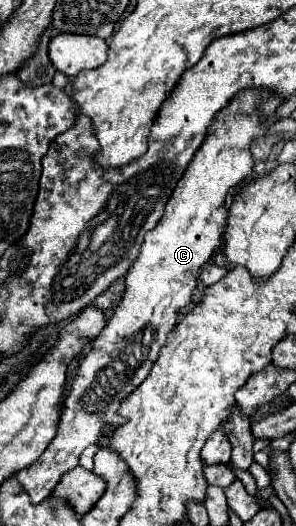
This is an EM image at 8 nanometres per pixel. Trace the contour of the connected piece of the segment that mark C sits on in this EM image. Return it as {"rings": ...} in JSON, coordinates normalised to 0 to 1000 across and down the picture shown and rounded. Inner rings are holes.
{"rings":[[[838,169],[804,177],[804,184],[736,215],[709,260],[696,260],[615,344],[601,344],[534,428],[493,443],[473,485],[432,511],[412,572],[385,587],[351,629],[311,648],[311,667],[277,679],[250,709],[189,831],[101,892],[54,899],[54,911],[101,941],[108,956],[135,956],[176,937],[203,907],[264,884],[270,861],[297,846],[351,835],[358,812],[412,808],[412,800],[426,800],[399,785],[405,766],[500,717],[534,683],[534,667],[588,629],[608,587],[642,576],[682,508],[750,462],[764,432],[757,378],[777,356],[811,352],[851,333],[858,302],[845,272],[872,260],[899,260],[905,241],[939,230],[932,219],[905,226],[905,238],[878,230],[878,192],[892,192],[878,173]]]}

